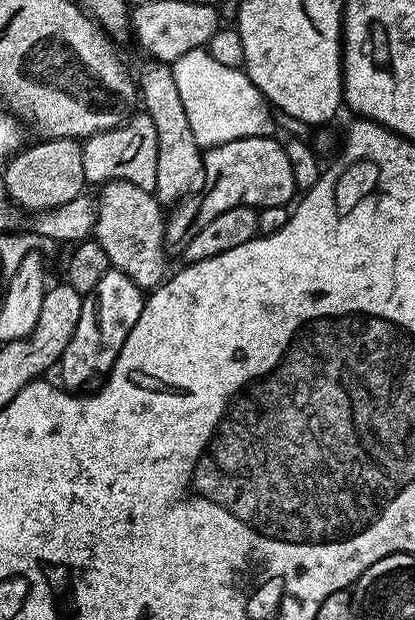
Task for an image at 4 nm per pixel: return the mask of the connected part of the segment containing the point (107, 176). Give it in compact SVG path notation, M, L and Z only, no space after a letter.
M134 113L121 125L93 134L84 139L83 172L86 183L130 182L139 188L153 192L156 188L156 134L151 116Z

